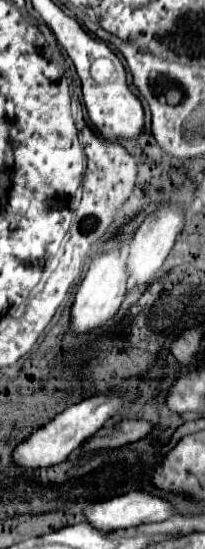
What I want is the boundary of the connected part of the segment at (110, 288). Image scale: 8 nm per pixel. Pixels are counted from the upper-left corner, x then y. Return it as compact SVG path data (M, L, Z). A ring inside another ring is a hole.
M110 252L104 256L98 256L92 260L90 270L86 272L86 278L80 282L76 300L72 304L72 318L70 318L70 330L72 334L90 334L98 328L102 328L120 308L126 294L126 258L122 252Z

